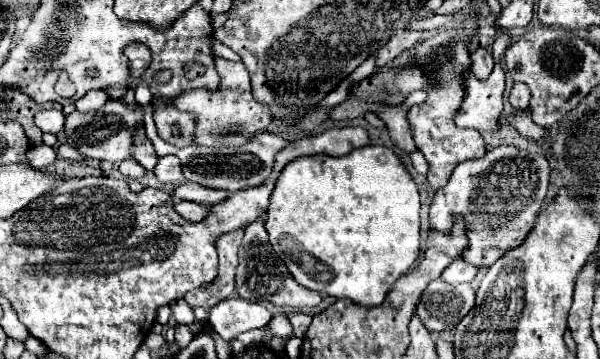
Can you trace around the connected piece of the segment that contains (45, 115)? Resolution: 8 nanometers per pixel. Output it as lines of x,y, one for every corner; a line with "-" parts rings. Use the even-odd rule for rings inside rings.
40,110
34,116
34,122
42,132
58,134
64,128
64,114
60,110

